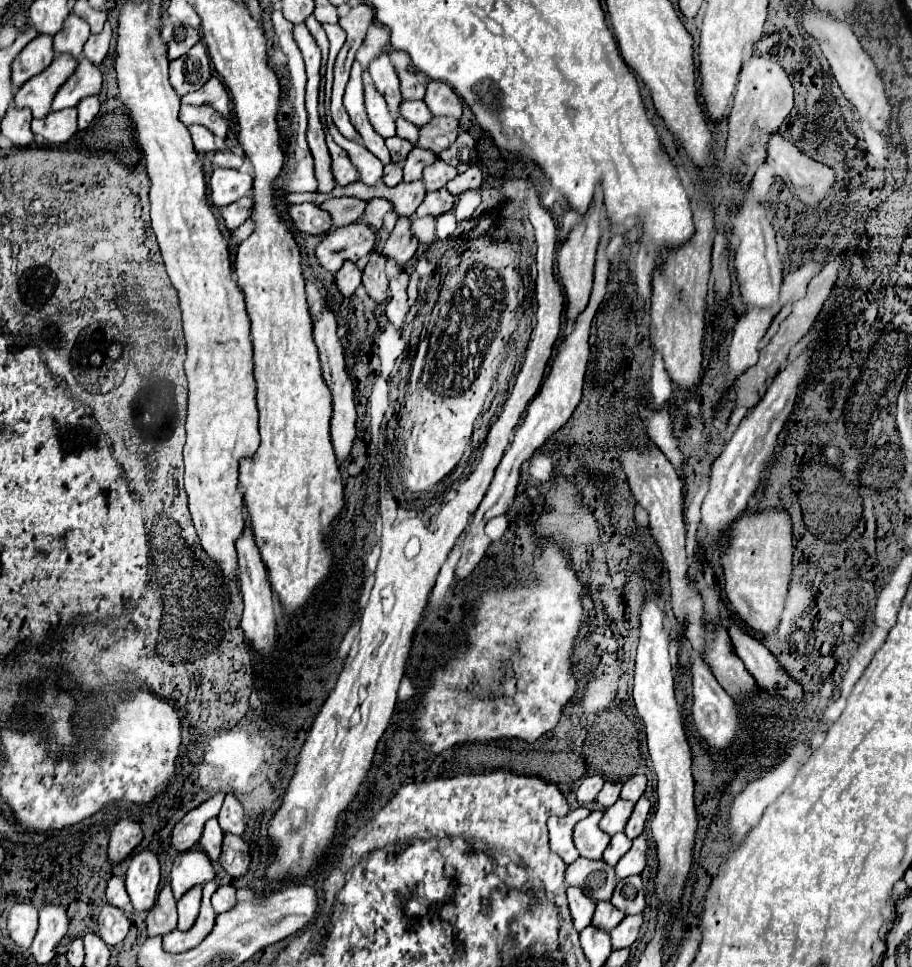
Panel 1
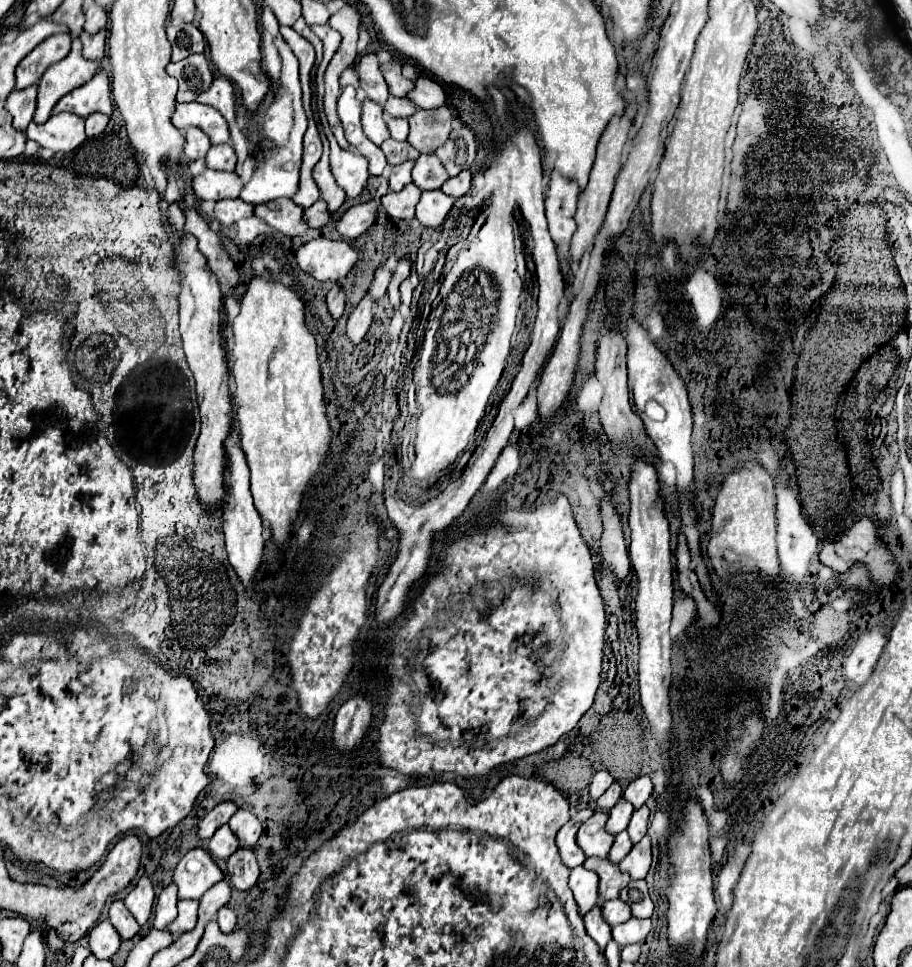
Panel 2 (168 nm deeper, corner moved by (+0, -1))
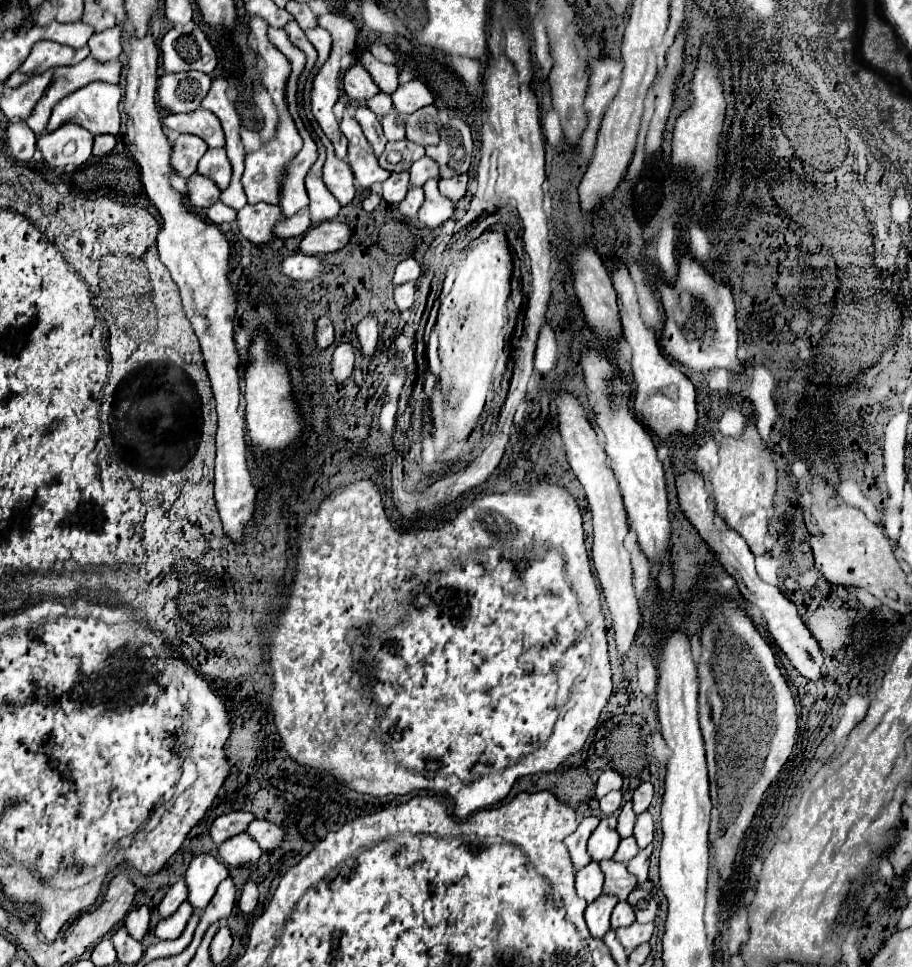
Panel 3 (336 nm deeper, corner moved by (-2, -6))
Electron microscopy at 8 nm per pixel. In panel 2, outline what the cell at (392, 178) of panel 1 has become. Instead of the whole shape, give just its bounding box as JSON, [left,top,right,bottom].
[367,177,389,199]

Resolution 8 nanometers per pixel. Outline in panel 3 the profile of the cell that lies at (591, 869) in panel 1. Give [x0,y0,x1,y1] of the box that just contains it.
[601,860,637,900]

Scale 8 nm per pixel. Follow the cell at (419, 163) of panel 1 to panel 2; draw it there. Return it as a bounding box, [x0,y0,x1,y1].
[389,161,415,191]

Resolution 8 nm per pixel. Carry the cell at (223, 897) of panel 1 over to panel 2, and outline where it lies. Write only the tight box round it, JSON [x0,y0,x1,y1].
[217,905,237,933]

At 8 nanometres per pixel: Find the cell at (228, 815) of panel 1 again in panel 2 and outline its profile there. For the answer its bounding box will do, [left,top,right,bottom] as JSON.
[229,809,263,847]

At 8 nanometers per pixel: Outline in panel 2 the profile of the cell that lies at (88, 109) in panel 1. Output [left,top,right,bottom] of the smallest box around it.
[85,113,109,137]

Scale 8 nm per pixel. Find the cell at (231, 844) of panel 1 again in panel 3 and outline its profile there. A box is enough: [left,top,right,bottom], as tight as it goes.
[237,882,259,914]

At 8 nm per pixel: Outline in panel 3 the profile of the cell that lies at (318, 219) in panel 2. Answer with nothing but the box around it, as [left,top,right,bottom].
[273,210,311,238]

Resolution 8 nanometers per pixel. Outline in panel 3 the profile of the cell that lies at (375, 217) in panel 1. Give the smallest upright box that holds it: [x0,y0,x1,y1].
[299,222,351,256]

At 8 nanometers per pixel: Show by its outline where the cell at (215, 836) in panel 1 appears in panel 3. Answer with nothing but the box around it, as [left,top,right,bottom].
[219,832,261,868]

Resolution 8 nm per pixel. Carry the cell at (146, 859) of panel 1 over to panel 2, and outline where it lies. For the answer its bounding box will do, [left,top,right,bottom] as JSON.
[125,875,155,925]

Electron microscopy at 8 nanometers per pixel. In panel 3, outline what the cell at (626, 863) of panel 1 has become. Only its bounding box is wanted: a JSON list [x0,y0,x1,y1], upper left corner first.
[627,846,653,884]

